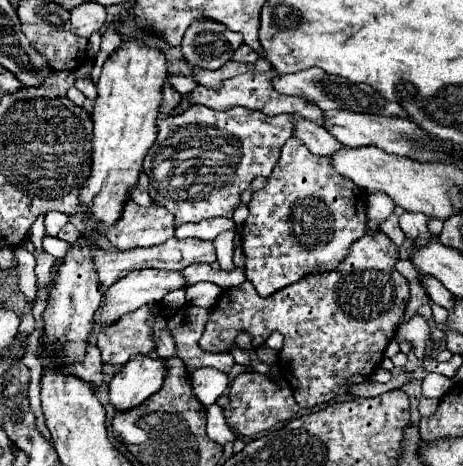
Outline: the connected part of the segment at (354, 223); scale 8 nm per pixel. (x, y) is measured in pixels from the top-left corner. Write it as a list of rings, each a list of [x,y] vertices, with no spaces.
[[[294,136],[282,146],[276,168],[266,186],[252,196],[248,208],[250,214],[242,226],[242,250],[246,256],[244,272],[260,296],[270,296],[276,290],[302,280],[306,274],[338,268],[348,256],[350,246],[366,234],[366,192],[352,180],[340,176],[326,156],[314,156],[306,144]]]

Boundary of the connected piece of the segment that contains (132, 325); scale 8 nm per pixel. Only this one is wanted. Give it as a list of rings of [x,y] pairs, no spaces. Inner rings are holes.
[[[142,306],[134,312],[124,314],[112,326],[102,328],[96,346],[102,352],[104,366],[124,366],[130,356],[156,356],[154,322],[160,308]]]

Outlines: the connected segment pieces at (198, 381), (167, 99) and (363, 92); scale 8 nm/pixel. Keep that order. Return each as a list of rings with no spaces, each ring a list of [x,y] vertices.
[[[200,368],[198,372],[192,372],[190,376],[192,376],[194,394],[204,406],[214,404],[228,386],[228,376],[214,368]]]
[[[166,84],[166,86],[164,86],[164,100],[162,100],[162,106],[160,106],[162,114],[172,112],[172,110],[180,104],[180,100],[182,100],[182,94],[176,92],[170,84]]]
[[[272,68],[272,84],[276,92],[302,96],[308,102],[314,102],[322,110],[352,110],[352,112],[366,112],[366,114],[382,114],[382,116],[406,116],[406,112],[396,104],[384,100],[374,88],[366,84],[350,84],[342,76],[334,76],[328,72],[322,72],[320,68],[304,68],[302,72],[294,74],[280,74]]]

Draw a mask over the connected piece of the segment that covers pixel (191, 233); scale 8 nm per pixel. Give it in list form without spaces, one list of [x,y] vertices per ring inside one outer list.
[[[208,218],[196,224],[182,224],[176,228],[174,238],[202,238],[202,240],[214,240],[224,230],[236,230],[236,224],[232,226],[232,218]]]

